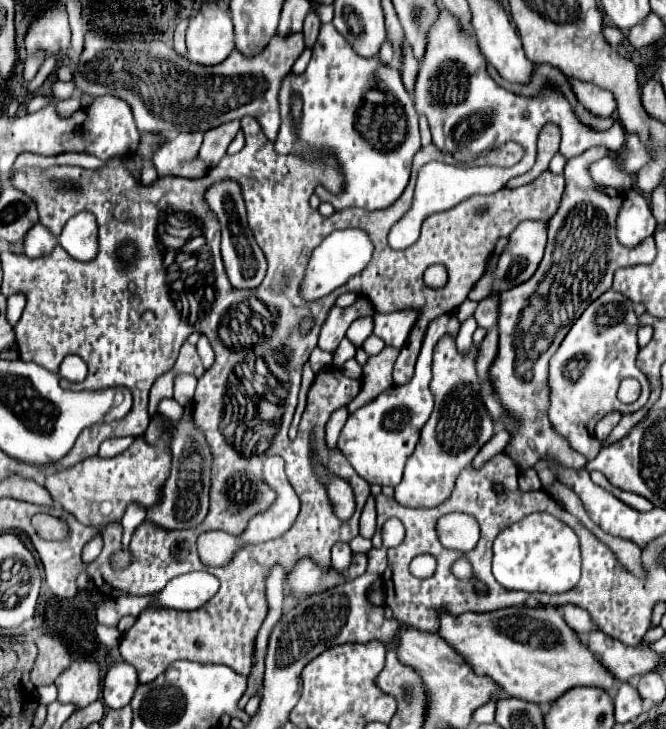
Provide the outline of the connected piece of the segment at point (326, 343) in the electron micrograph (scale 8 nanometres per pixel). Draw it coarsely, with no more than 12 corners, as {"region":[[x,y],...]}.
{"region":[[357,297],[349,307],[333,305],[319,333],[319,349],[333,353],[349,325],[373,305]]}

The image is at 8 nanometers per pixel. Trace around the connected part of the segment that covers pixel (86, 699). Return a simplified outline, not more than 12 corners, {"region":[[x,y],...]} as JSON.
{"region":[[73,659],[55,679],[59,701],[99,699],[101,667]]}

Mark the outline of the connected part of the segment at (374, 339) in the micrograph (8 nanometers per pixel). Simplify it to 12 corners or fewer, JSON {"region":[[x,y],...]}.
{"region":[[377,335],[367,337],[363,349],[367,355],[377,355],[385,343]]}

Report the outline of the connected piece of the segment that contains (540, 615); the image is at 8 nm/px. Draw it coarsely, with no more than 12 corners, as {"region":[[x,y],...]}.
{"region":[[555,607],[441,613],[439,635],[507,695],[615,687]]}

